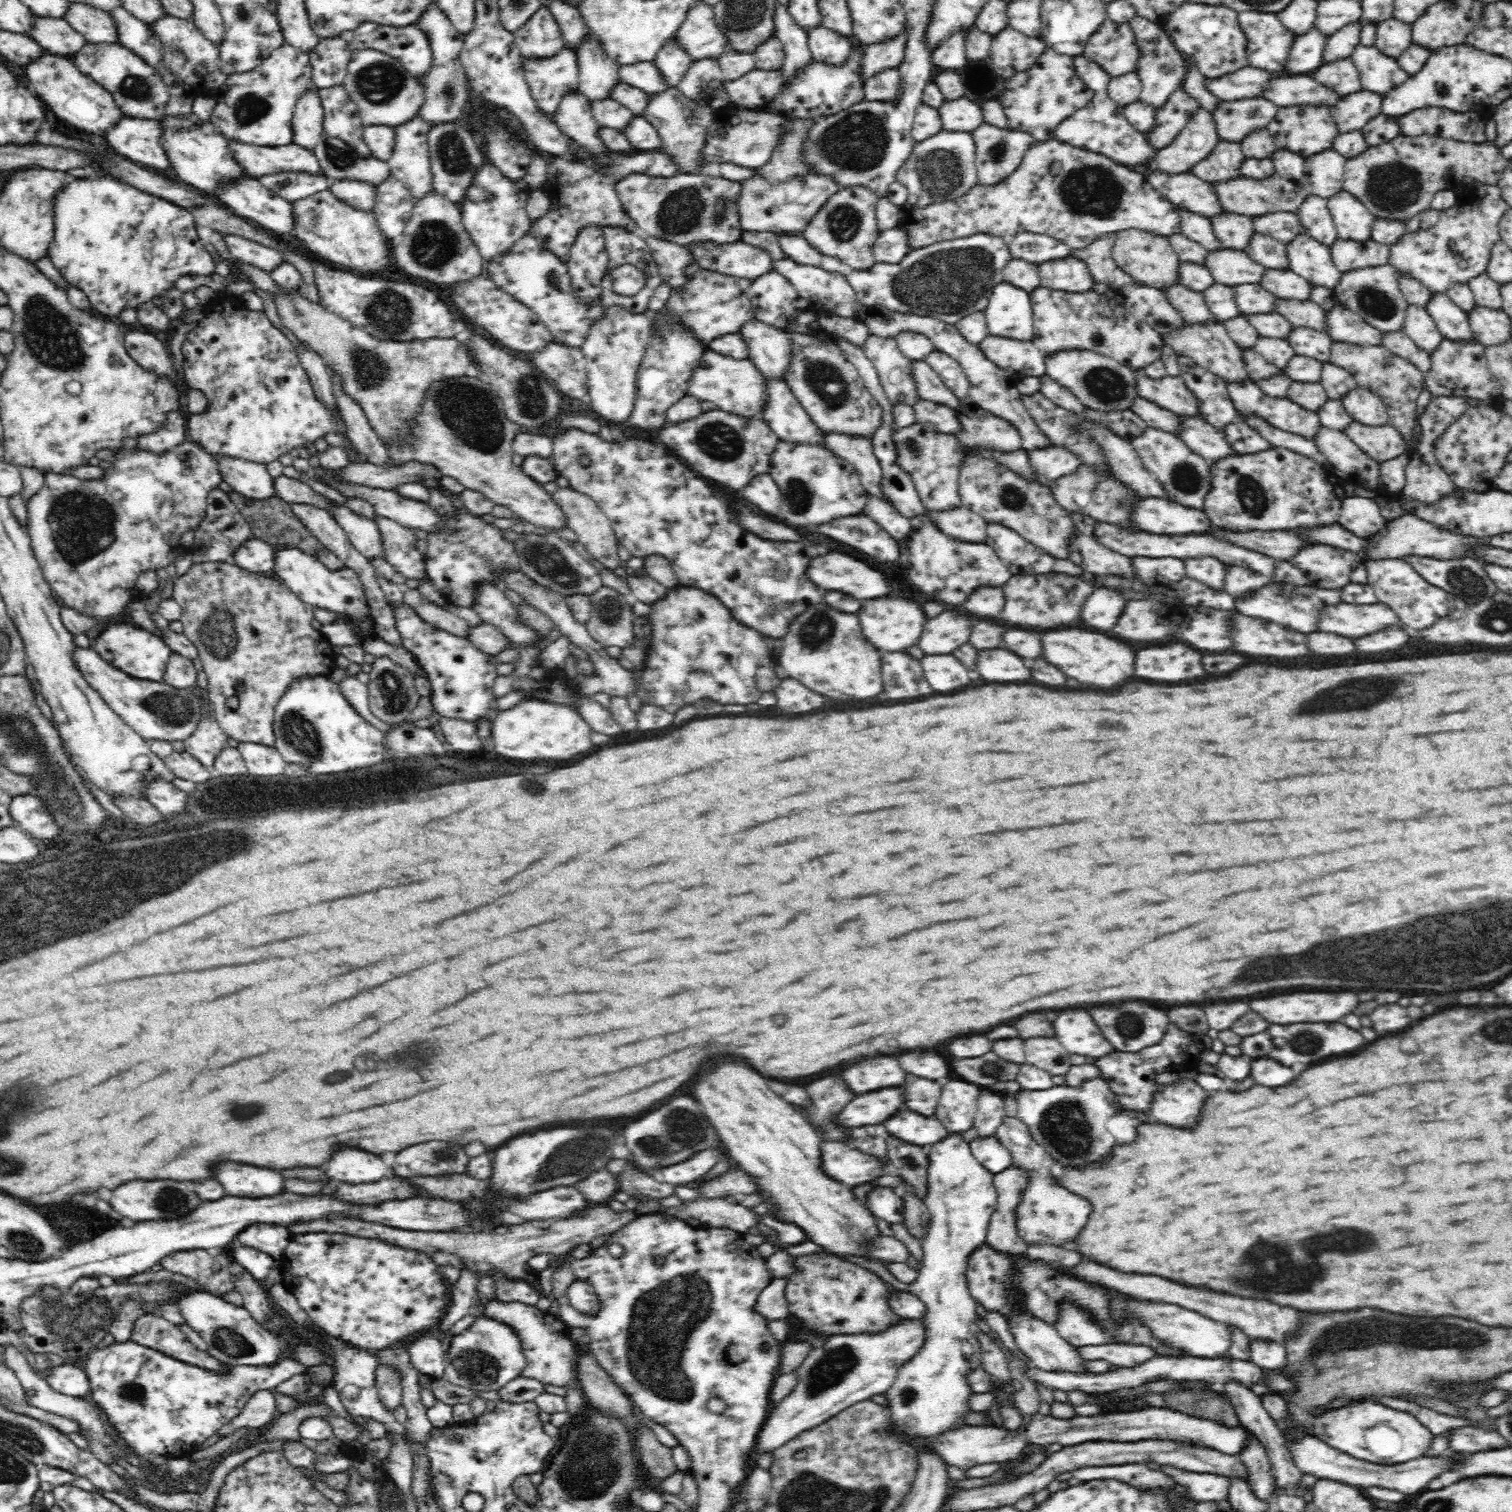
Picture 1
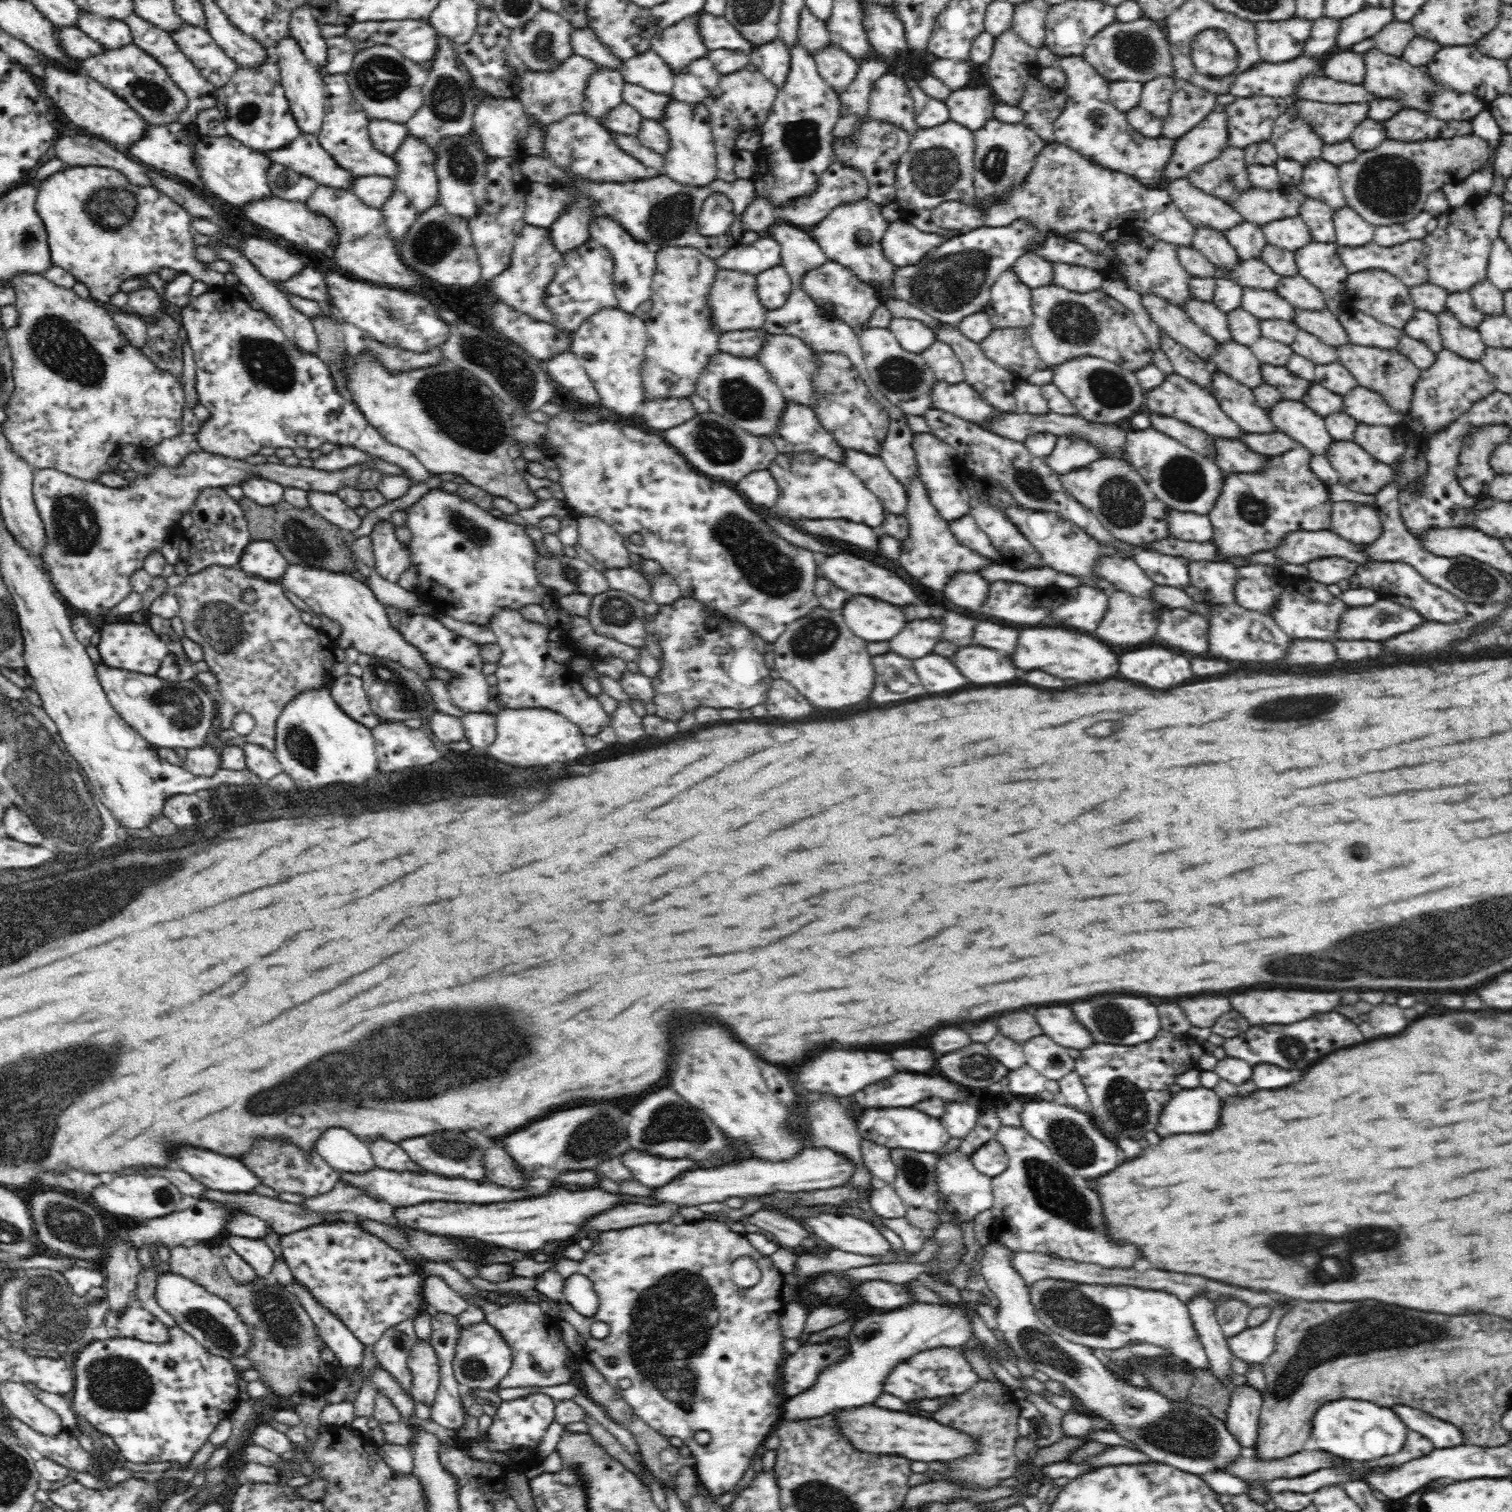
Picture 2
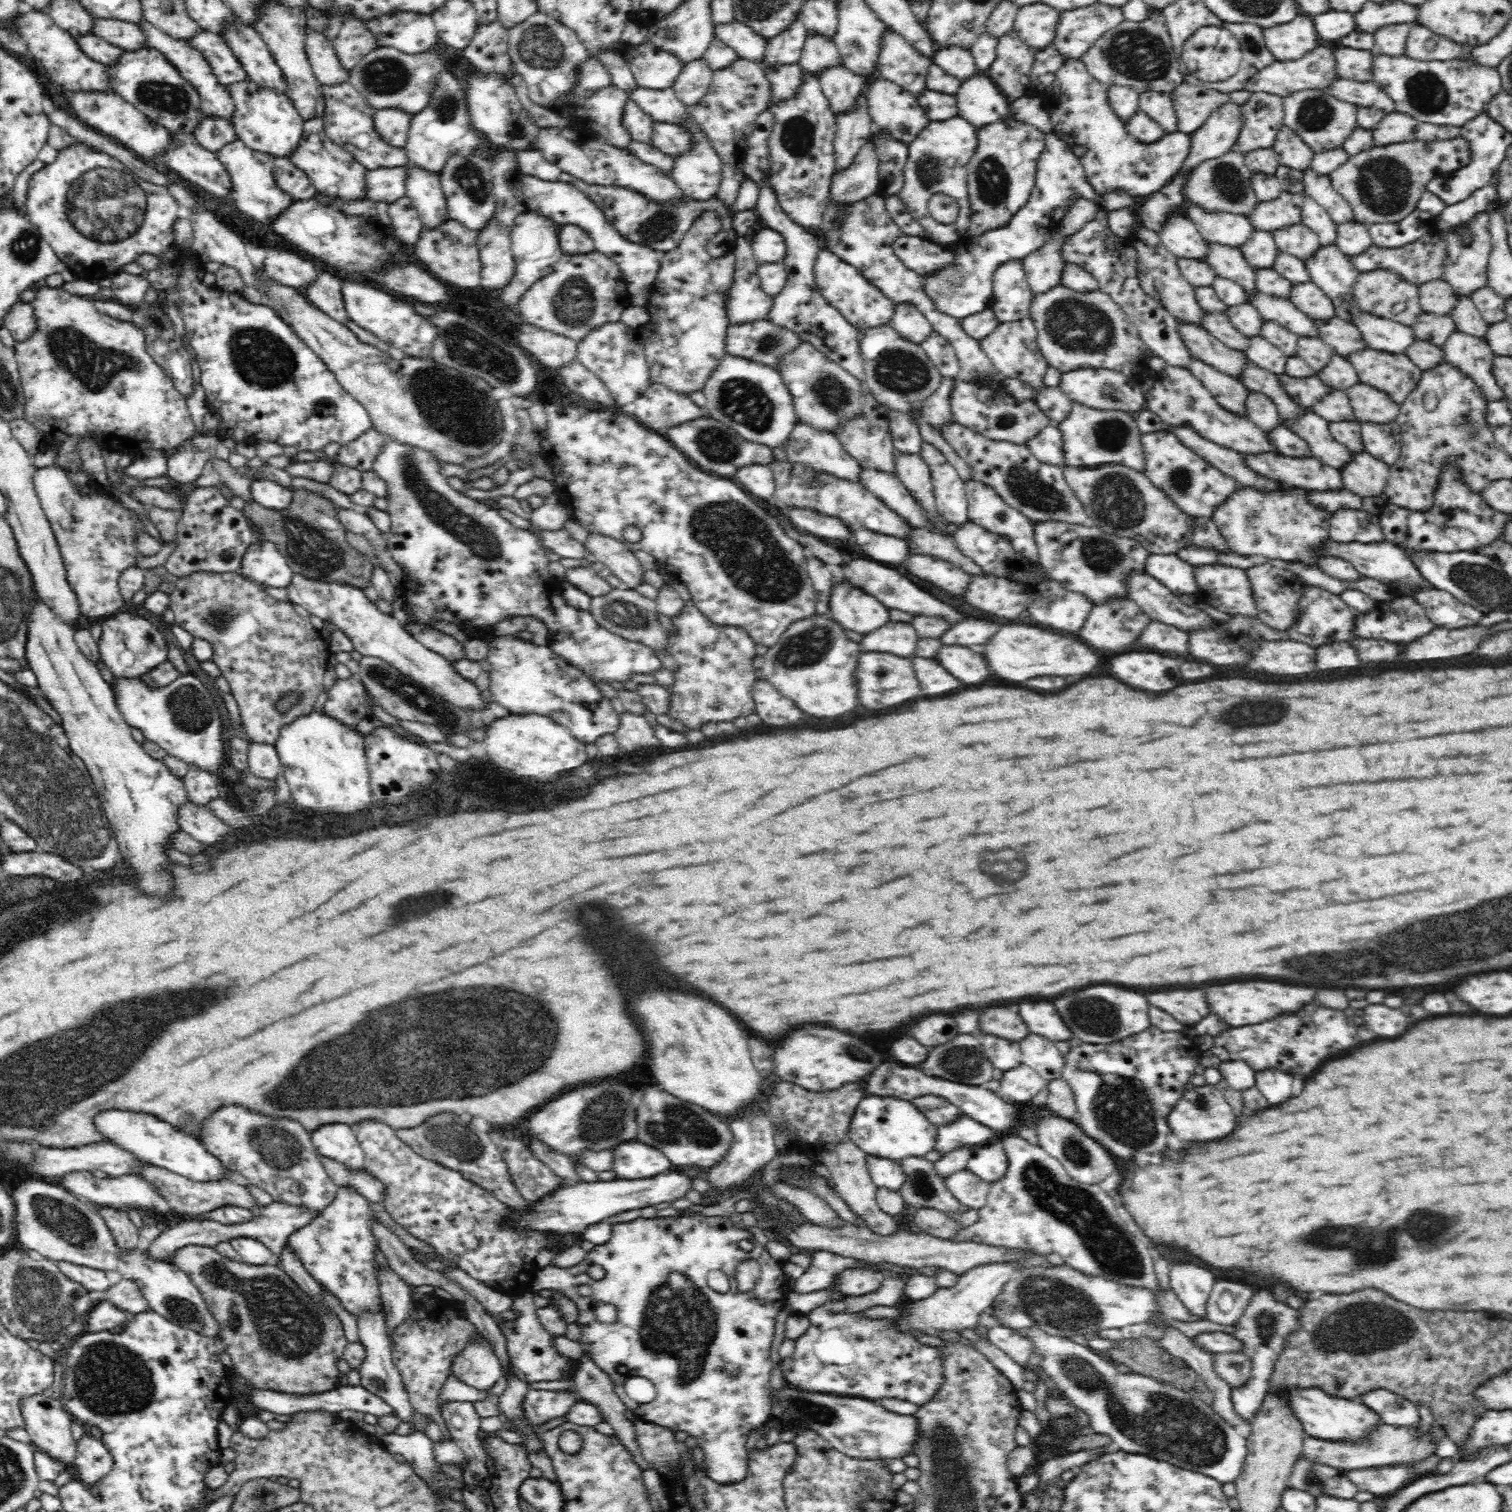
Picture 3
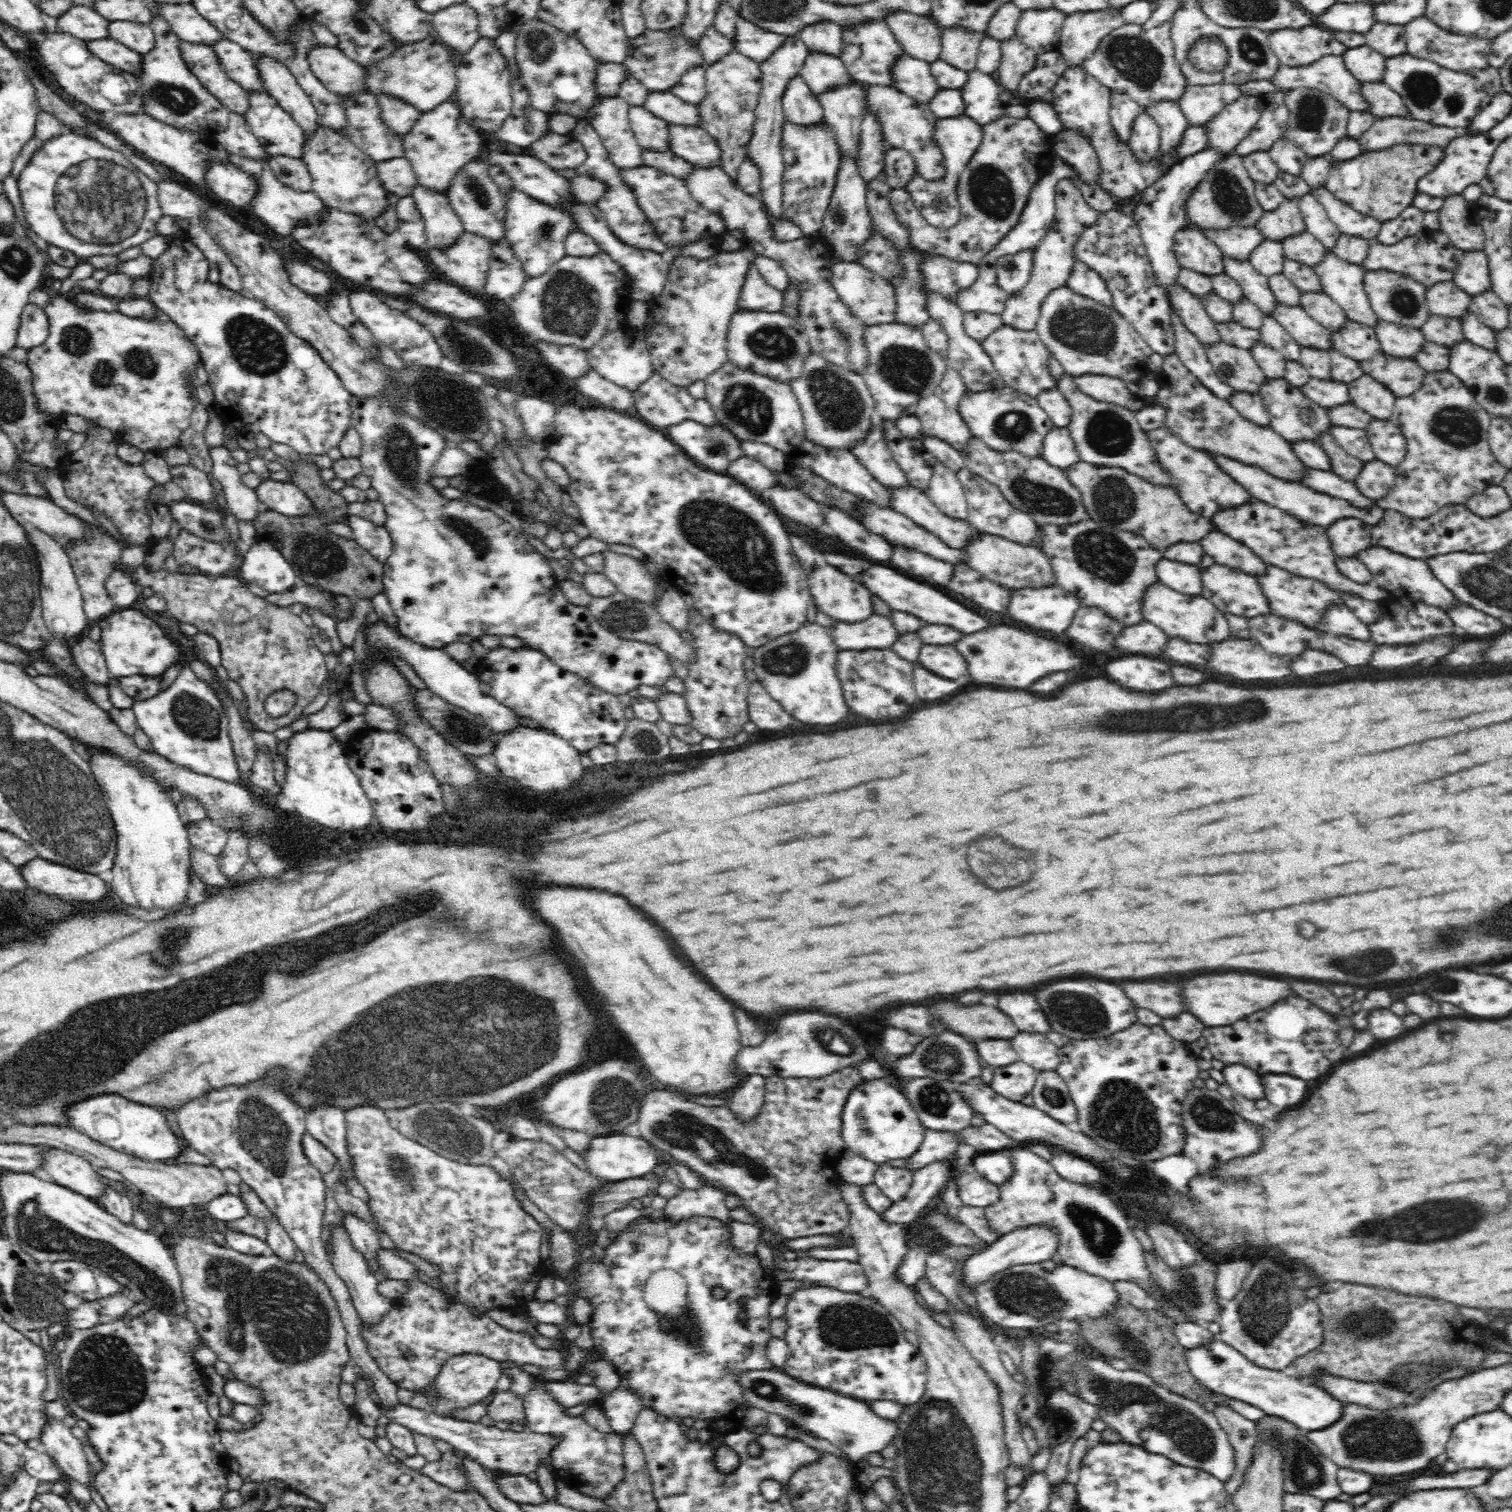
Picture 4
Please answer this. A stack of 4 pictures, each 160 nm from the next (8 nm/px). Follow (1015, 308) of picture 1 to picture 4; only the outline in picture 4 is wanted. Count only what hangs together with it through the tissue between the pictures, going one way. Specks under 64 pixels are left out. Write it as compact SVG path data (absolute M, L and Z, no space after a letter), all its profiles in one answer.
M1031 248L1022 249L1013 255L1006 255L998 260L996 266L996 278L1000 287L1010 294L1016 294L1028 282L1030 278L1034 255Z

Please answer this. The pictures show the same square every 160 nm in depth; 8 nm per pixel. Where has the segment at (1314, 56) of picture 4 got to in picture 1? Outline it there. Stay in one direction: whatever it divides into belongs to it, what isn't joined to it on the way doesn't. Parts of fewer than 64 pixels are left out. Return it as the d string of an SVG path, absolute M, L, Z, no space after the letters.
M1240 12L1238 20L1246 35L1250 66L1264 70L1282 70L1288 64L1296 33L1288 29L1277 14Z

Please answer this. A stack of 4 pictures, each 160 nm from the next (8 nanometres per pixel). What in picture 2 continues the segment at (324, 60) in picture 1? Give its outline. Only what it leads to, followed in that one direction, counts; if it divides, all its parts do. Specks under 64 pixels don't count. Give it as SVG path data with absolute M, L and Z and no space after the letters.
M347 33L326 38L326 45L328 45L328 64L324 70L319 71L320 76L346 74L350 70L359 48L354 45L354 41Z

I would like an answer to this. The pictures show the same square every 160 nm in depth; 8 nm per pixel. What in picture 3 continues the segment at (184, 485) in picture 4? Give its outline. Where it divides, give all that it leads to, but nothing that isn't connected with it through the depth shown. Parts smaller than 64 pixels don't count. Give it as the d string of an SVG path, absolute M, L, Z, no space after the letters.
M195 435L167 458L167 472L180 484L192 484L202 476L207 461L212 458L228 459L235 452L236 443L230 437Z

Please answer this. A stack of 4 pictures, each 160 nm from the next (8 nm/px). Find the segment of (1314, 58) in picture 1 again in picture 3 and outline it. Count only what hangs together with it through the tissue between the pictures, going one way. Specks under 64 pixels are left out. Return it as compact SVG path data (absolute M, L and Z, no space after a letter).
M1330 9L1324 14L1317 14L1313 17L1318 36L1325 42L1335 42L1346 36L1349 32L1356 30L1356 17L1352 11L1339 11Z

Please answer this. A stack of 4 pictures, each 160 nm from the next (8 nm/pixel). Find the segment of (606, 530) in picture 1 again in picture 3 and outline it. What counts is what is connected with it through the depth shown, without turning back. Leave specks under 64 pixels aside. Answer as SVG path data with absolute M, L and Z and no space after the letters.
M590 532L585 548L598 562L607 566L608 572L621 583L620 588L634 590L644 582L640 560L620 541Z

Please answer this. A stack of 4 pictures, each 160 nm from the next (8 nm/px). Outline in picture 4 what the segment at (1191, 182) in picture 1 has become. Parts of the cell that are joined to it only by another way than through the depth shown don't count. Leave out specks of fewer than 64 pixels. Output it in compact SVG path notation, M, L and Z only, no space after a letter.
M1256 227L1248 229L1229 229L1228 231L1207 231L1205 236L1216 243L1225 258L1235 262L1246 262L1250 254L1265 242Z

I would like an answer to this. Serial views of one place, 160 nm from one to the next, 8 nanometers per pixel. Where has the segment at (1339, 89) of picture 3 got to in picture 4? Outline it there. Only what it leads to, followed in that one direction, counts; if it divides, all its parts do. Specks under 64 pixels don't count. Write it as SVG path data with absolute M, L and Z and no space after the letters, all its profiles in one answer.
M1384 81L1364 83L1362 95L1370 101L1370 112L1375 118L1396 116L1410 119L1402 95L1392 90Z

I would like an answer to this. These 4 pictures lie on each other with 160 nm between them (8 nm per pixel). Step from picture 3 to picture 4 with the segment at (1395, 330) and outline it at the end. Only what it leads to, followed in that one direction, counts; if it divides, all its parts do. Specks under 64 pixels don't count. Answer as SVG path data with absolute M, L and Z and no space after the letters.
M1378 320L1374 330L1383 352L1392 357L1412 359L1418 352L1422 352L1427 342L1421 329L1411 326Z

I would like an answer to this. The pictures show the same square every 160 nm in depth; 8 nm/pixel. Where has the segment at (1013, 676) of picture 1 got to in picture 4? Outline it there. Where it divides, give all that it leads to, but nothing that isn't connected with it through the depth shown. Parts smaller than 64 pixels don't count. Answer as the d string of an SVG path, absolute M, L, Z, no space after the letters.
M922 643L916 664L942 678L954 680L962 676L962 660L958 658L958 652L952 646L932 646Z

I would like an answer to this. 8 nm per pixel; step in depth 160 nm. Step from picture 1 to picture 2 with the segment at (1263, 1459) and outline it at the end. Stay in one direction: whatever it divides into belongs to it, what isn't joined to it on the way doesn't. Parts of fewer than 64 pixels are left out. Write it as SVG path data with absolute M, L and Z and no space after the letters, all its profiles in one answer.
M1250 1384L1236 1385L1229 1396L1225 1423L1248 1454L1255 1448L1263 1397L1263 1392Z

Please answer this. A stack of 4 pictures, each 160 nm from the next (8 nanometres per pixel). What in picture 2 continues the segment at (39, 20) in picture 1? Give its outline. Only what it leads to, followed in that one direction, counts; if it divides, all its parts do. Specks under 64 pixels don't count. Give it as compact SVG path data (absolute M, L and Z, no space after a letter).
M78 27L56 28L56 31L58 31L58 39L62 41L64 49L74 58L86 60L98 54L104 54L107 50L102 43L90 38Z

